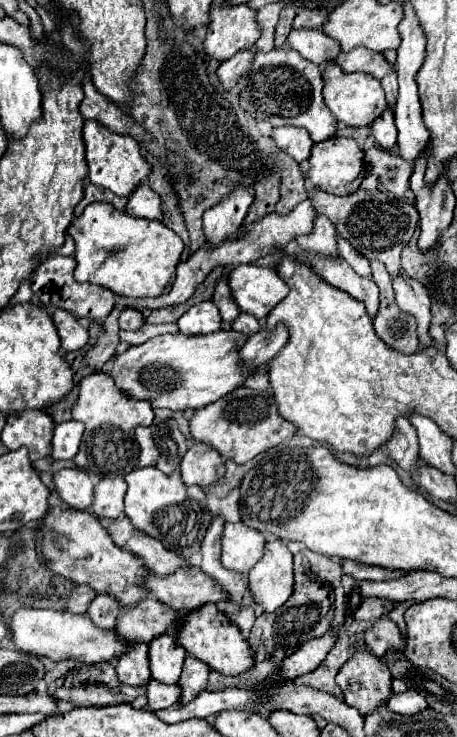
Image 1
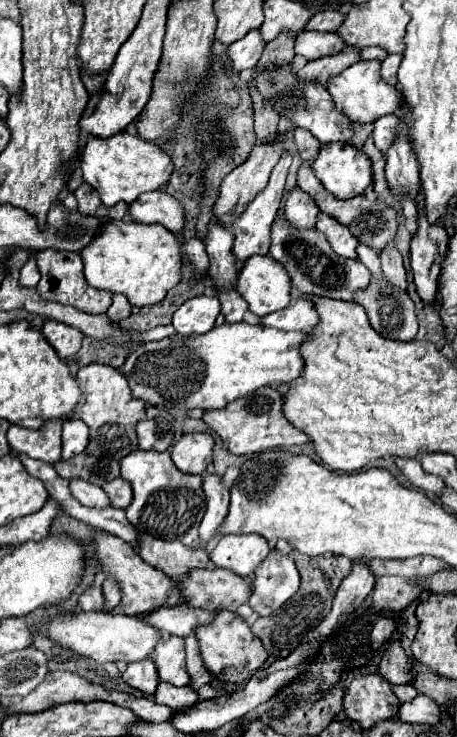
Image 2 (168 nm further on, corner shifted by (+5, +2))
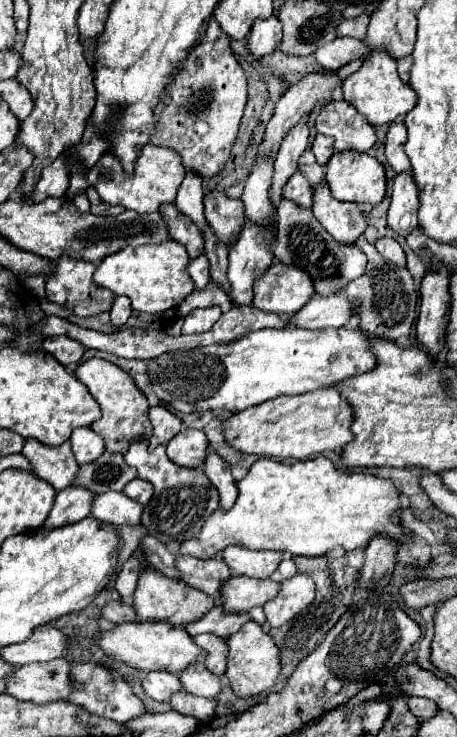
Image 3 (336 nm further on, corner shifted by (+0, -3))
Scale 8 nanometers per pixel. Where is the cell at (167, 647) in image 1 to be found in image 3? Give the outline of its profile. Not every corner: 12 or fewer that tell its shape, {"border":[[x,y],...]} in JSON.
{"border":[[201,661],[179,673],[185,691],[215,699],[223,687]]}

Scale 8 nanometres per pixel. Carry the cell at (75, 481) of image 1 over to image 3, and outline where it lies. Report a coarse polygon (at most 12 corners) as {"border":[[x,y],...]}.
{"border":[[119,491],[97,495],[91,515],[103,523],[139,525],[143,505]]}

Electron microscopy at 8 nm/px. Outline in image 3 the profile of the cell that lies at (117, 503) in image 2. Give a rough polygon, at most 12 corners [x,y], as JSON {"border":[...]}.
{"border":[[133,479],[123,493],[129,499],[147,505],[153,487],[143,479]]}

